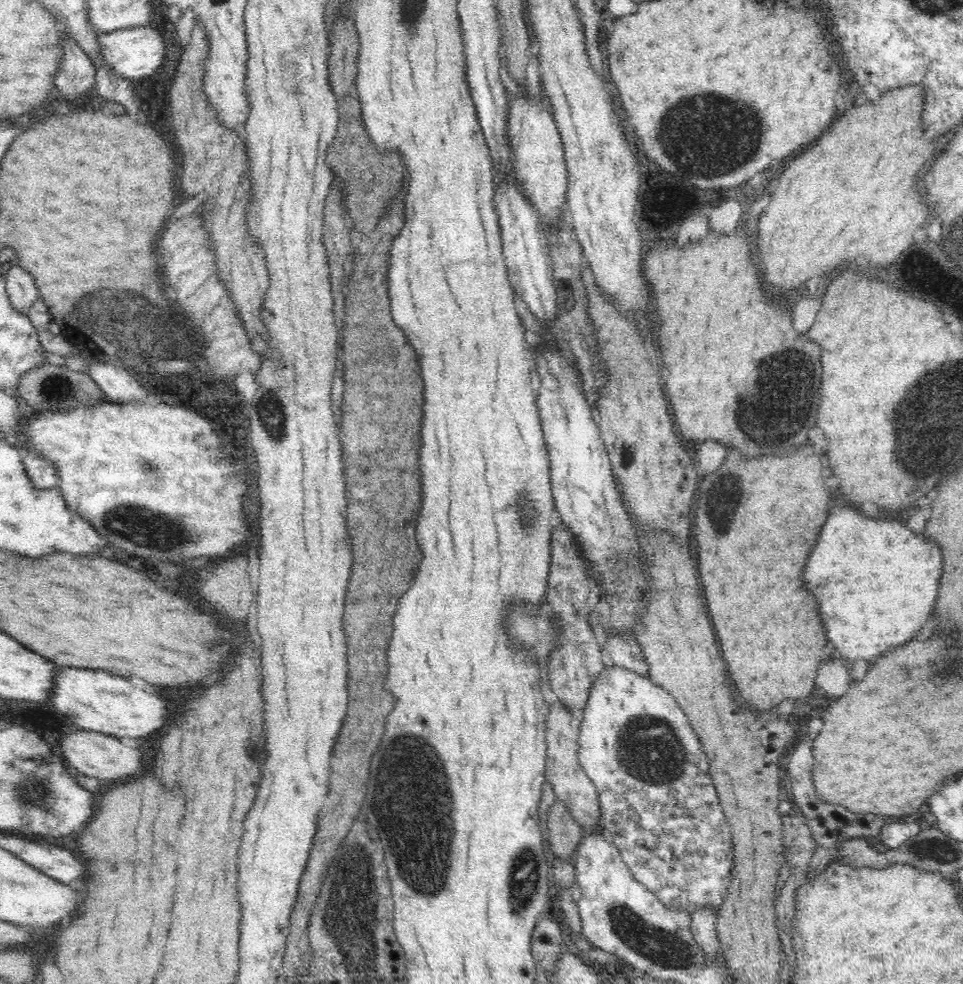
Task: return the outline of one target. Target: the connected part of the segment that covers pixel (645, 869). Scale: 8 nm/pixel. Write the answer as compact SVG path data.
M622 666L605 667L605 670L594 680L586 704L582 714L580 714L578 756L582 769L596 785L601 808L600 826L604 831L604 836L607 839L610 838L614 846L618 847L623 862L634 878L646 886L649 892L656 894L658 899L669 909L684 909L690 913L690 916L702 907L714 907L718 910L723 903L723 898L728 894L731 883L731 872L734 868L733 834L736 831L727 823L725 811L720 803L712 777L709 775L708 757L703 751L701 740L696 731L688 723L688 716L666 689L654 684L648 676L642 676Z

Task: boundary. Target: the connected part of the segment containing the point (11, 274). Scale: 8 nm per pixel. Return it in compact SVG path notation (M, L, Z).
M11 264L5 279L7 293L12 306L18 312L28 314L30 306L39 300L41 296L38 287L34 284L34 278L26 270L22 270L20 266Z

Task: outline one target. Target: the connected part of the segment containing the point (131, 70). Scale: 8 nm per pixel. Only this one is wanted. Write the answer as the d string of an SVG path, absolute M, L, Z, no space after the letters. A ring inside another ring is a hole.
M134 27L100 33L97 36L100 54L103 56L103 64L109 66L113 72L126 80L137 80L150 76L160 68L166 48L162 36L152 28Z

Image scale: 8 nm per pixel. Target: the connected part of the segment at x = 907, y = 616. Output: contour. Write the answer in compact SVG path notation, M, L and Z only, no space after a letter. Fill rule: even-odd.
M832 508L804 568L806 590L818 600L828 640L838 650L834 656L844 658L849 665L859 659L875 661L888 649L910 642L932 614L942 576L942 554L934 542L912 534L896 520L878 518L864 518L854 508ZM822 588L832 588L832 594L822 594Z

